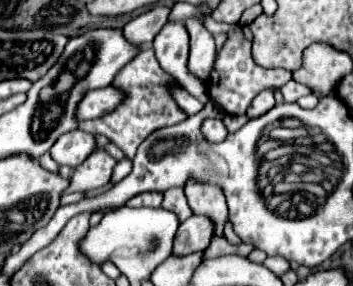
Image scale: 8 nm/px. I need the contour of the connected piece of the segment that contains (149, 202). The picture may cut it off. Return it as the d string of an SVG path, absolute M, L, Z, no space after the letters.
M148 192L148 194L138 194L138 196L134 196L131 198L126 205L127 206L150 206L150 208L158 208L160 206L160 202L162 202L162 194L158 192Z

